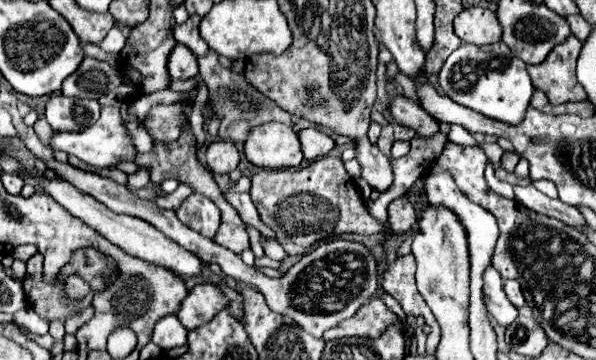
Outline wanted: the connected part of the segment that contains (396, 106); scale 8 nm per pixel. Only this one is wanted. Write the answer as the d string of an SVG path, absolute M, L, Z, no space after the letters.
M388 83L388 93L390 93L390 97L392 97L392 103L390 103L392 117L394 117L400 125L412 127L416 133L420 133L420 135L424 135L424 137L432 137L432 135L436 135L436 133L440 131L438 121L432 119L432 115L428 115L420 105L412 103L410 99L396 97L392 83Z

